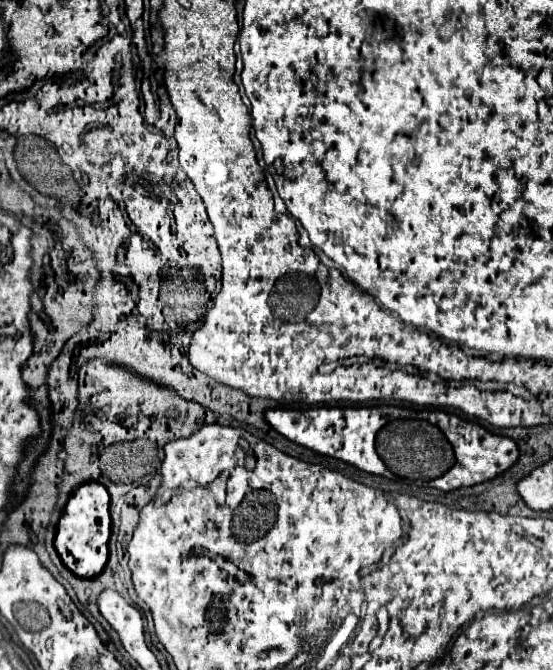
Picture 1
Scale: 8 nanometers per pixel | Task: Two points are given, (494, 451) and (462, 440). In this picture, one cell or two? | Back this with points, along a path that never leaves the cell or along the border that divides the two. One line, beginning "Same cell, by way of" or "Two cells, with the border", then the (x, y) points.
Same cell, by way of (473, 450)

